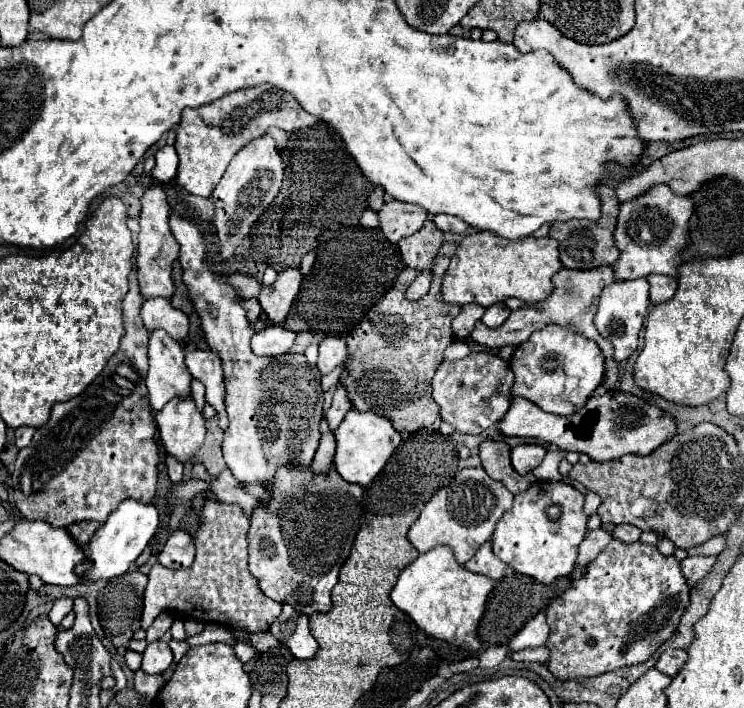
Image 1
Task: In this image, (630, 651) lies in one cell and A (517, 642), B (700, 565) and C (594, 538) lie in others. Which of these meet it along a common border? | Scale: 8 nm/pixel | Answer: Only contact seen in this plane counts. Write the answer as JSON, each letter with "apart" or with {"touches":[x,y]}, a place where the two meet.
{"A":{"touches":[548,628]},"B":{"touches":[683,574]},"C":{"touches":[599,553]}}

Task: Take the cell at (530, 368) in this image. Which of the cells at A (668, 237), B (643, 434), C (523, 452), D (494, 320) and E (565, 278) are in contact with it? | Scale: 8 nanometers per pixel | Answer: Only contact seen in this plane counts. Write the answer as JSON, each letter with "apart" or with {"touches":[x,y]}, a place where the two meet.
{"A":"apart","B":{"touches":[553,412]},"C":"apart","D":"apart","E":{"touches":[561,326]}}

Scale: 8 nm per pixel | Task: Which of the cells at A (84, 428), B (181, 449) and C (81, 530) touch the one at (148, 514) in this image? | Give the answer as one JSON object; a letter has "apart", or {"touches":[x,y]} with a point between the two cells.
{"A":{"touches":[124,500]},"B":"apart","C":{"touches":[94,535]}}

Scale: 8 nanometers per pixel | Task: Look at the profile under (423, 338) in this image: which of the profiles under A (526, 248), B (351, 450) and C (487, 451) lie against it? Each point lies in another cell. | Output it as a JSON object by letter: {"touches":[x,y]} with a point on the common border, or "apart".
{"A":{"touches":[443,280]},"B":{"touches":[383,416]},"C":"apart"}

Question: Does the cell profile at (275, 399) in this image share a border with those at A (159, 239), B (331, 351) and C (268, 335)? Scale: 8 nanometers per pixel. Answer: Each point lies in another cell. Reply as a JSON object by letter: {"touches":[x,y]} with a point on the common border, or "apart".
{"A":{"touches":[173,234]},"B":{"touches":[319,370]},"C":{"touches":[260,354]}}

